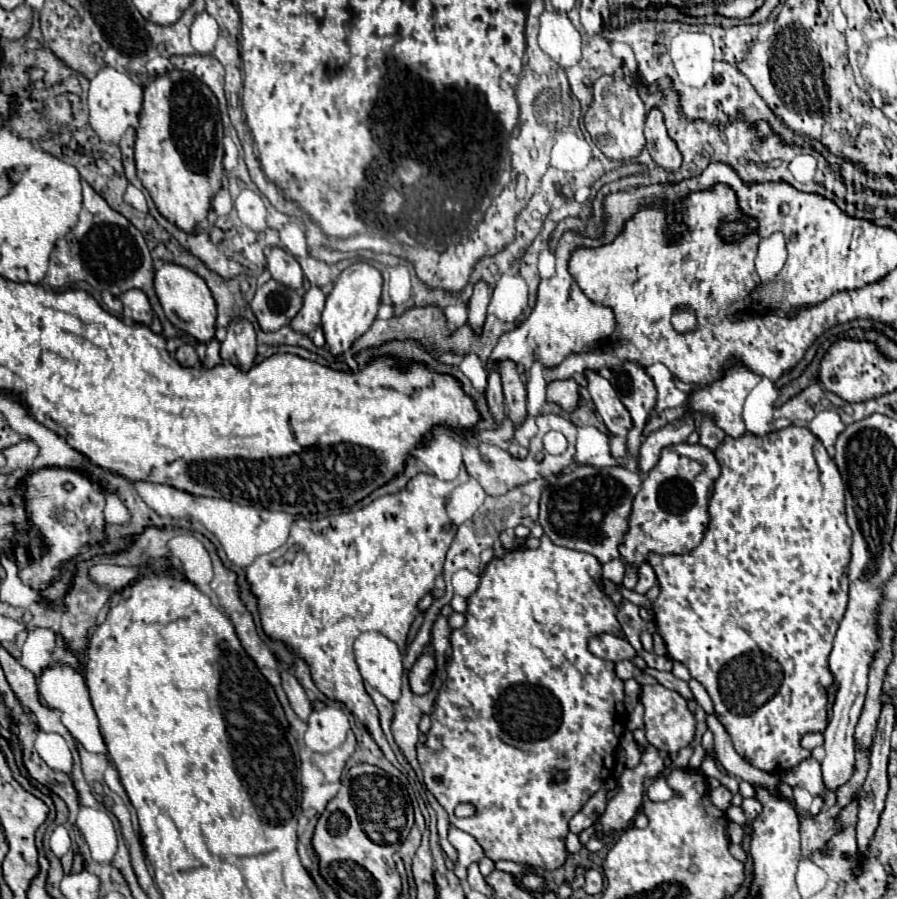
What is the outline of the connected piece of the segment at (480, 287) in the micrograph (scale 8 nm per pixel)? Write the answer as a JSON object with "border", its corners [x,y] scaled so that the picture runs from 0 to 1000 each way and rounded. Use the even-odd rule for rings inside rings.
{"border":[[[533,314],[522,336],[522,358],[520,360],[526,365],[526,372],[531,372],[533,356],[542,356],[544,338],[546,338],[546,320],[542,318],[542,314]]]}

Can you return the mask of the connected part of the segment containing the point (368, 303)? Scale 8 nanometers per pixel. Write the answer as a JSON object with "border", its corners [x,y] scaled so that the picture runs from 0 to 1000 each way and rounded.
{"border":[[[399,291],[377,307],[370,325],[363,331],[363,340],[359,347],[359,367],[363,374],[363,385],[368,387],[370,396],[384,394],[415,363],[424,340],[424,325],[426,307],[417,296],[408,291]]]}

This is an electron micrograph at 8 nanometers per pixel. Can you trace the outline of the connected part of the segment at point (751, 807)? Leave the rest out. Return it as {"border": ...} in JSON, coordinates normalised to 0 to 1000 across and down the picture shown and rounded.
{"border":[[[841,887],[831,888],[826,894],[831,908],[838,912],[849,902],[849,894]]]}

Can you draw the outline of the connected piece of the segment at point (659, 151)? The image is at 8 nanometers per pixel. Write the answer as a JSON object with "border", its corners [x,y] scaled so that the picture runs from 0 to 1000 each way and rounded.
{"border":[[[729,120],[722,127],[718,151],[720,151],[720,165],[727,174],[727,178],[742,191],[749,191],[749,194],[756,191],[758,182],[760,182],[760,174],[758,174],[754,160],[745,154],[745,147],[742,147],[742,140],[738,133],[738,125],[734,120]]]}

